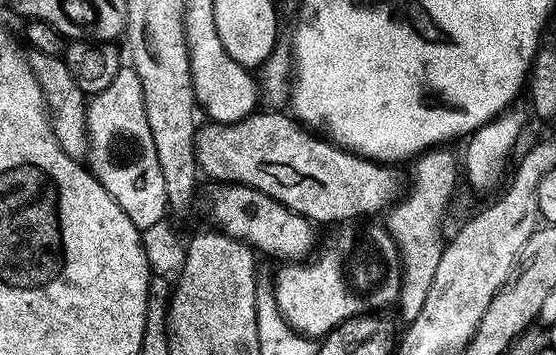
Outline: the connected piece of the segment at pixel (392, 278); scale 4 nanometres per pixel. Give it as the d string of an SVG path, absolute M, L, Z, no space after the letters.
M389 233L378 234L371 240L370 254L374 258L362 254L350 258L354 254L354 238L350 234L332 235L330 243L316 254L309 260L279 265L282 267L278 278L273 279L278 311L298 334L325 336L349 318L382 312L385 306L393 307L397 303L402 271L396 261L396 243Z

